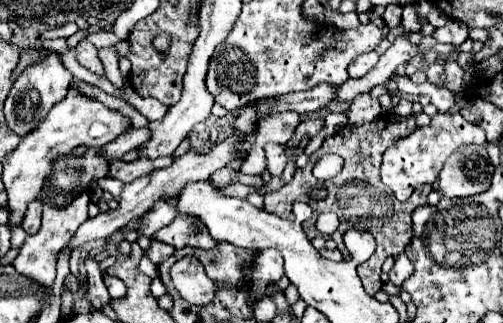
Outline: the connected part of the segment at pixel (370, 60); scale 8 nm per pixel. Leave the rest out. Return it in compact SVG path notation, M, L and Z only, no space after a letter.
M376 51L358 55L358 57L350 63L348 73L350 73L350 77L362 77L362 75L366 75L376 63L378 63L378 53L376 53Z

